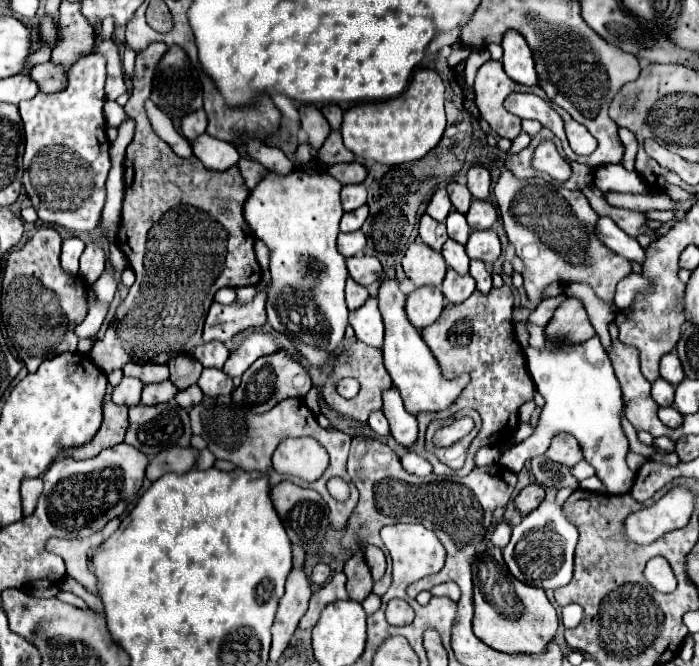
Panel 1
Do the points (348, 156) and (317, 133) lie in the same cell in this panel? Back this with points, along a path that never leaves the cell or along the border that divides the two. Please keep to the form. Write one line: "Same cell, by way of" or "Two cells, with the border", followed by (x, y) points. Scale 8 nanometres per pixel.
Two cells, with the border (318, 150), (320, 150), (320, 147), (322, 147), (322, 145), (324, 145), (326, 139), (328, 138), (328, 135), (330, 135), (330, 133), (333, 130)

